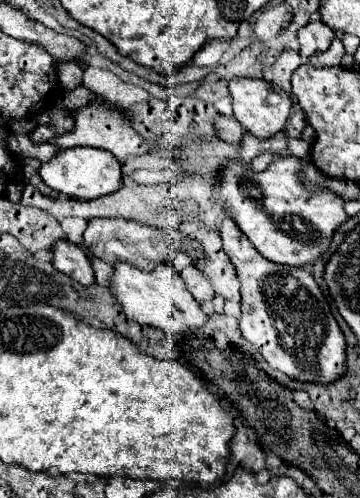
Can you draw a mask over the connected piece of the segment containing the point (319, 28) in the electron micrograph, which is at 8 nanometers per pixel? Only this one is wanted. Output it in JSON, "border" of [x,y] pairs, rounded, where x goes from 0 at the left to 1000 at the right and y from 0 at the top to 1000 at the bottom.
{"border":[[[864,44],[831,60],[831,88],[836,112],[858,116],[869,104],[897,104],[914,96],[925,80],[925,60],[897,44]]]}

